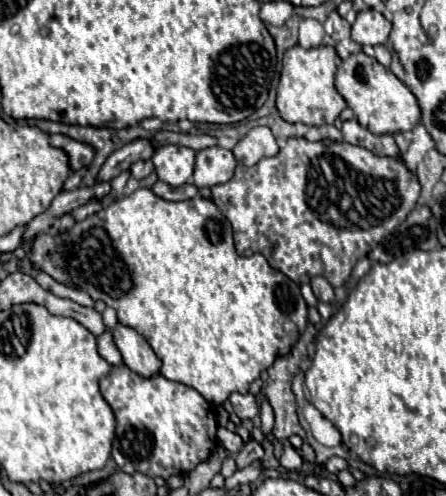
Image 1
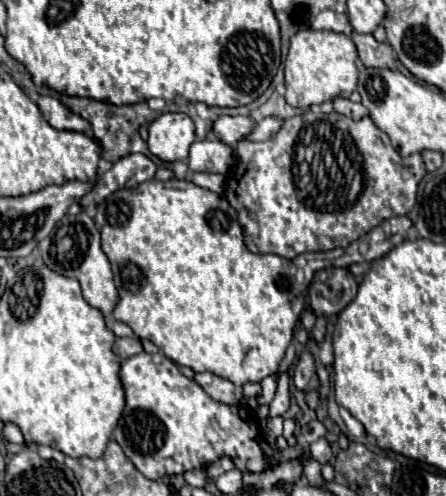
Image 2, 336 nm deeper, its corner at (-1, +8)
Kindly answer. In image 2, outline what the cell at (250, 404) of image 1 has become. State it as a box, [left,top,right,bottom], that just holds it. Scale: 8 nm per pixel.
[194,372,242,404]

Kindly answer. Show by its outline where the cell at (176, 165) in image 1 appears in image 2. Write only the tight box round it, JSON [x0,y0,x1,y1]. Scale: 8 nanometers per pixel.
[148,112,196,162]

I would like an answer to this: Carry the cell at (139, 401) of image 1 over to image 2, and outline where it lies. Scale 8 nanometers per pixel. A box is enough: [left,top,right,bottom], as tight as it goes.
[114,352,268,480]

